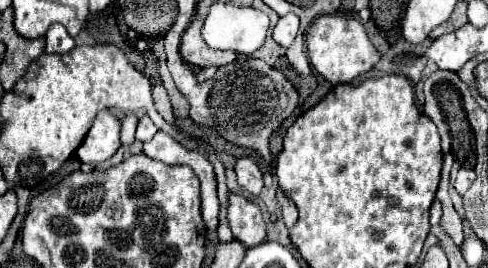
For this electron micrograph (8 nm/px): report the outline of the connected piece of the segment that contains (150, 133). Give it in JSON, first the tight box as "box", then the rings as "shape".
{"box":[136,117,156,141],"shape":[[[142,117],[140,123],[138,123],[138,129],[136,129],[136,139],[138,141],[150,141],[154,135],[156,135],[156,125],[150,121],[150,117]]]}

